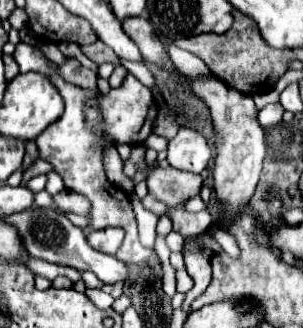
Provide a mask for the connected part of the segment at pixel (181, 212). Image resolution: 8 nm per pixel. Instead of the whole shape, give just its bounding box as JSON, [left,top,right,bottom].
[167,207,211,235]

